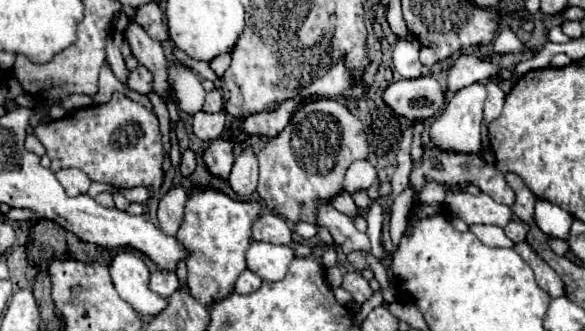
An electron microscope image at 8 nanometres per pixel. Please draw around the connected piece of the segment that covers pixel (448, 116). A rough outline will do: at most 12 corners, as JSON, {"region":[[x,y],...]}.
{"region":[[472,83],[432,121],[432,145],[478,153],[486,85]]}

